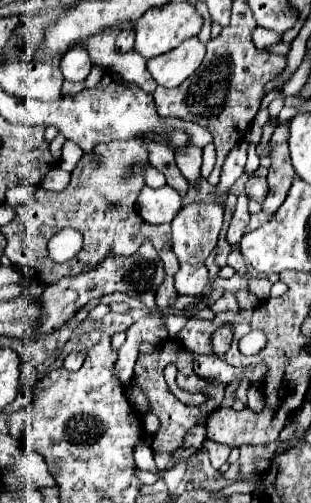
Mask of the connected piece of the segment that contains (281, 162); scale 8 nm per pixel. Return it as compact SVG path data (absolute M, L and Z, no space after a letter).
M283 122L275 128L271 144L273 144L273 166L269 168L267 180L269 180L269 196L263 202L263 210L273 214L273 210L277 210L281 206L281 202L285 200L291 182L295 178L295 170L291 166L291 158L289 158L289 122Z

